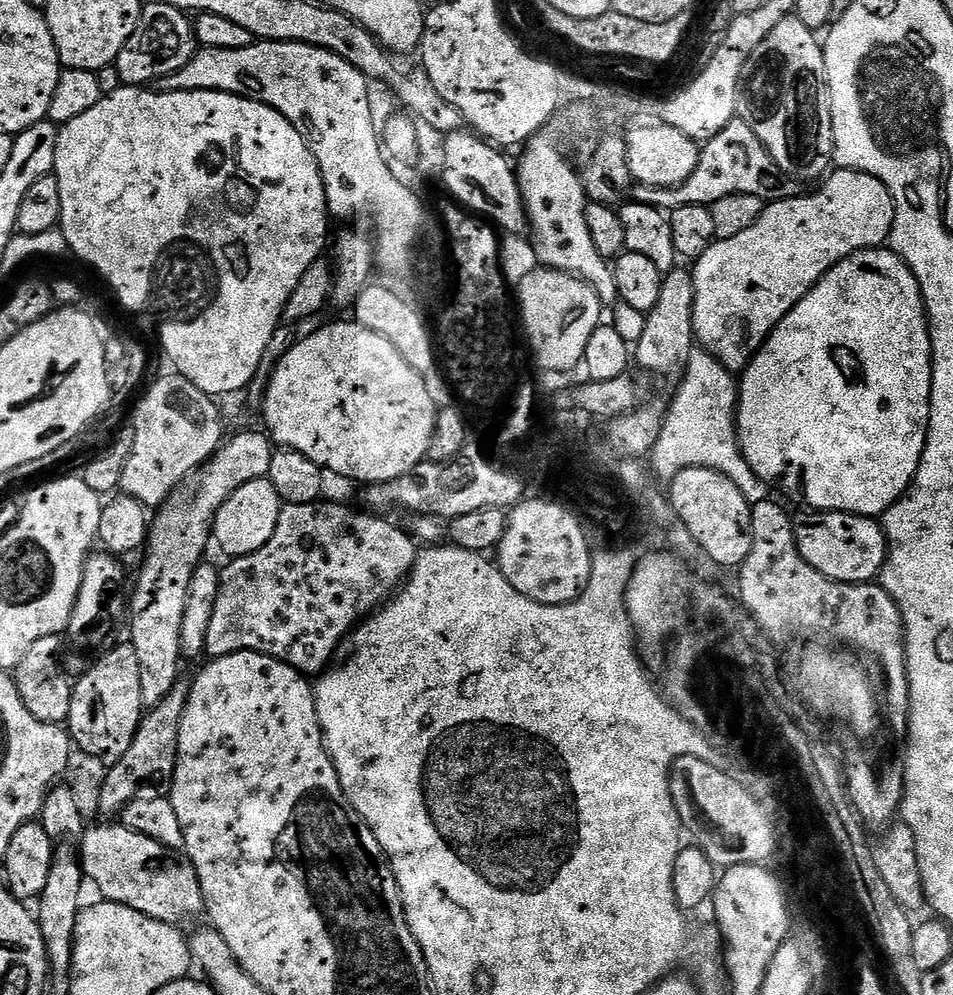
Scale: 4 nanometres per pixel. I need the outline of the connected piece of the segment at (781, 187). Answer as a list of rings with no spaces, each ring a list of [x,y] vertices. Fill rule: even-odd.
[[[733,118],[725,128],[718,130],[718,134],[714,134],[714,138],[703,141],[698,166],[694,166],[694,174],[690,174],[686,182],[682,182],[677,188],[636,184],[631,189],[630,196],[637,204],[671,210],[691,204],[711,206],[722,198],[730,198],[730,194],[754,194],[754,198],[771,202],[789,200],[797,192],[797,181],[789,178],[774,162],[774,158],[770,158],[766,146],[758,142],[758,134],[754,134],[754,130],[746,126],[746,122]]]

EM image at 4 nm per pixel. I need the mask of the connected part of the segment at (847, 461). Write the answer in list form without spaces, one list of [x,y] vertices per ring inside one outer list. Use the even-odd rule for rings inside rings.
[[[881,246],[878,248],[867,248],[861,252],[850,254],[842,262],[838,262],[833,268],[824,275],[819,282],[812,287],[809,292],[794,305],[786,314],[786,318],[782,318],[782,322],[774,331],[768,335],[766,341],[756,355],[752,357],[752,361],[748,367],[744,369],[738,380],[738,403],[736,406],[736,436],[740,439],[740,449],[746,458],[746,462],[754,470],[754,474],[758,478],[762,478],[773,489],[781,488],[786,495],[792,500],[801,500],[803,507],[808,510],[817,512],[852,512],[856,516],[870,516],[873,518],[883,517],[885,510],[890,506],[894,506],[894,502],[898,502],[911,486],[916,471],[920,465],[920,459],[924,453],[924,447],[928,441],[928,423],[930,422],[930,406],[932,405],[932,331],[928,328],[928,311],[924,309],[924,295],[918,286],[918,278],[914,278],[914,274],[902,257],[893,252],[891,247]]]

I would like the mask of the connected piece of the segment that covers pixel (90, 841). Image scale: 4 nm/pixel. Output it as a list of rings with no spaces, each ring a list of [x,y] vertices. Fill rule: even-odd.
[[[122,822],[116,824],[100,824],[97,828],[89,827],[78,844],[80,866],[85,877],[96,883],[96,888],[103,899],[118,902],[122,906],[130,906],[130,910],[138,910],[138,914],[146,914],[158,922],[183,925],[183,920],[191,918],[195,912],[204,912],[204,899],[198,882],[198,874],[189,862],[187,855],[177,854],[162,842],[154,842],[154,838],[146,838],[146,834],[138,834],[130,830]]]

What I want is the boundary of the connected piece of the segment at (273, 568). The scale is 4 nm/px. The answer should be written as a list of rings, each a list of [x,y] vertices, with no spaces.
[[[284,504],[280,510],[278,524],[274,526],[274,534],[266,546],[254,550],[249,556],[238,556],[227,561],[228,565],[220,572],[220,589],[218,602],[214,602],[214,615],[210,617],[210,630],[206,630],[205,653],[209,657],[229,656],[238,651],[261,652],[273,656],[291,668],[297,668],[305,677],[312,678],[323,673],[333,663],[338,649],[345,643],[346,637],[367,617],[377,611],[403,585],[406,577],[416,564],[418,544],[407,531],[404,532],[396,524],[383,520],[383,515],[369,514],[367,511],[355,512],[352,508],[343,508],[340,504]]]

